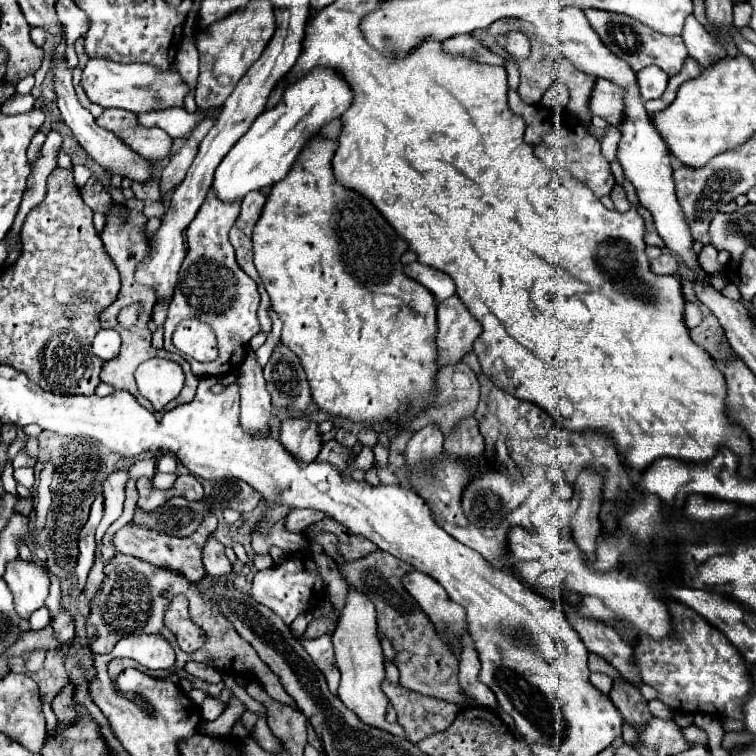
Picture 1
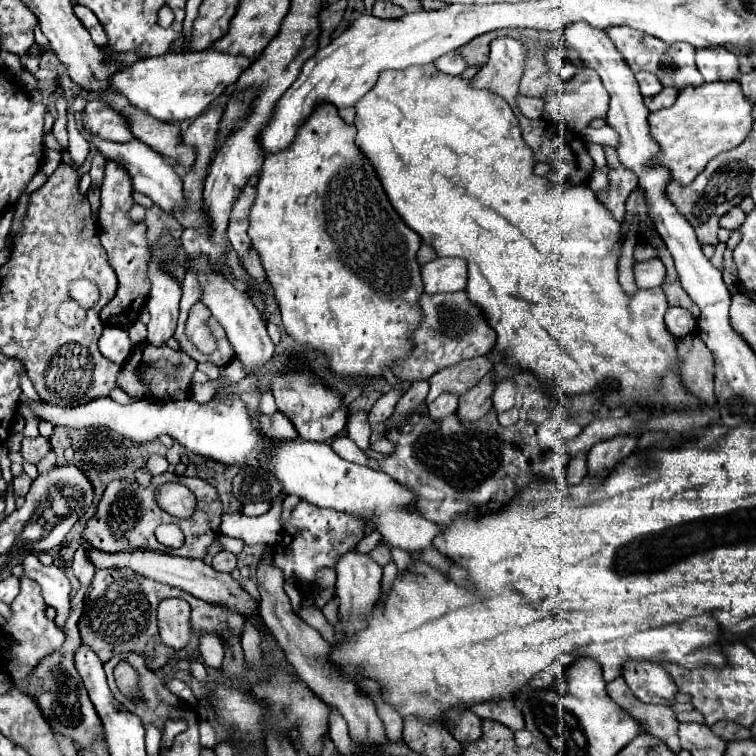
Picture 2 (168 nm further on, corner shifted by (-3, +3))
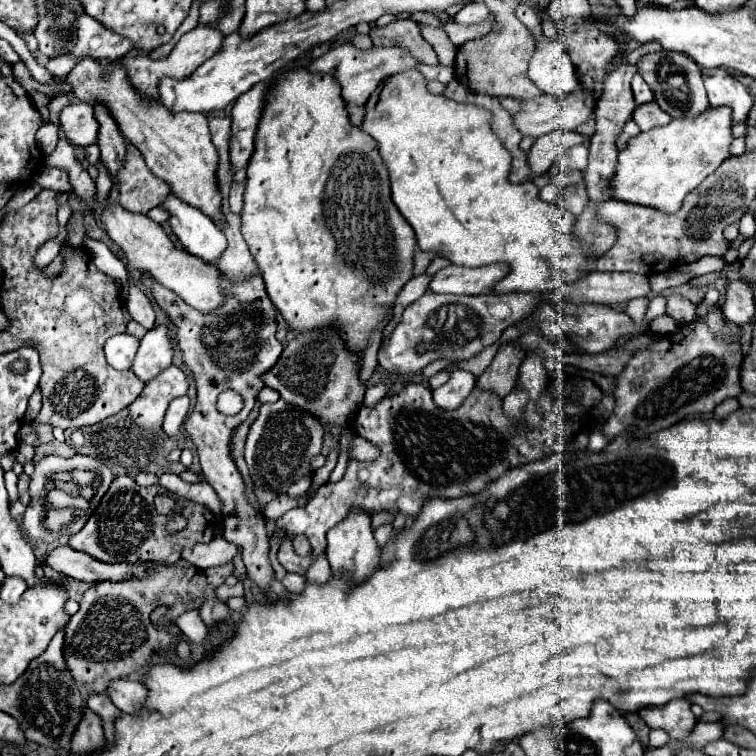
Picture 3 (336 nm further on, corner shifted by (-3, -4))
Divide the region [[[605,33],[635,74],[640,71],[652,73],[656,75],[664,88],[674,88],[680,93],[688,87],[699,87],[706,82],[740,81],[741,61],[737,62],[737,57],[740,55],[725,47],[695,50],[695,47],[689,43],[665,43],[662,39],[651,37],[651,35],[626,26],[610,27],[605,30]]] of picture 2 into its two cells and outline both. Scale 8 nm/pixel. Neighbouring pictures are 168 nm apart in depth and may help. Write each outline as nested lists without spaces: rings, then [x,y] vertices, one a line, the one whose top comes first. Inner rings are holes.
[[[626,26],[610,27],[605,30],[605,33],[635,74],[640,71],[652,73],[652,75],[656,75],[664,88],[674,88],[679,93],[688,87],[699,87],[706,83],[696,65],[695,47],[689,43],[665,43],[662,39],[651,37],[651,35]]]
[[[714,47],[696,50],[696,65],[707,83],[739,82],[740,65],[737,62],[739,53],[725,47]]]

